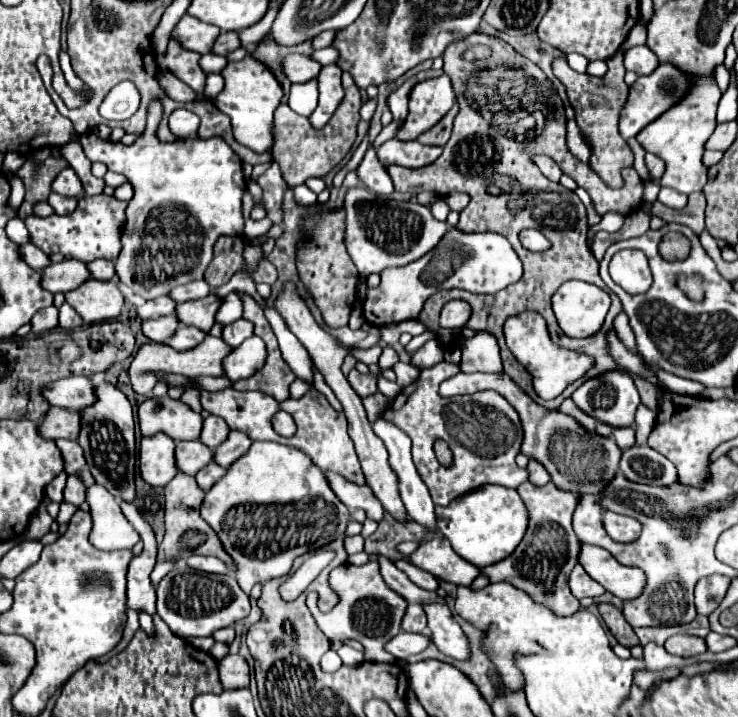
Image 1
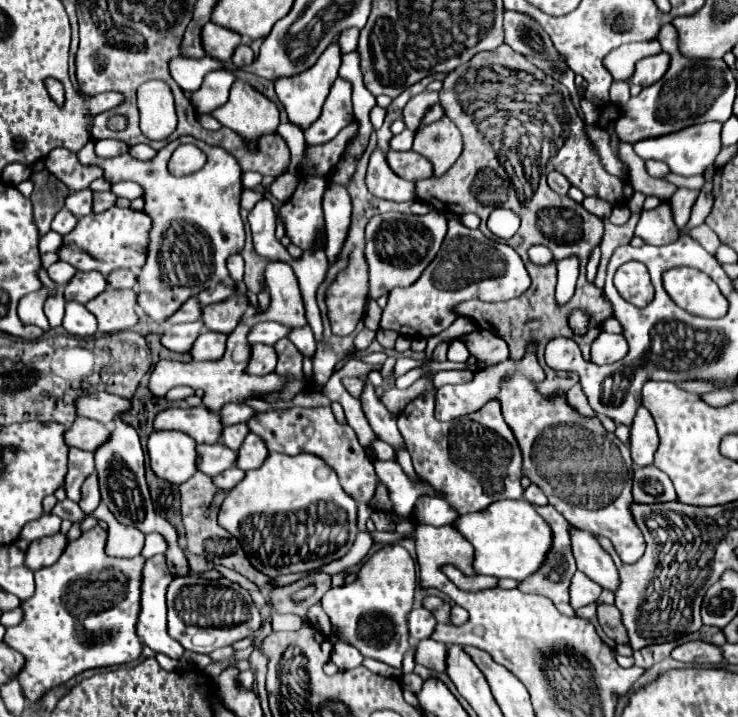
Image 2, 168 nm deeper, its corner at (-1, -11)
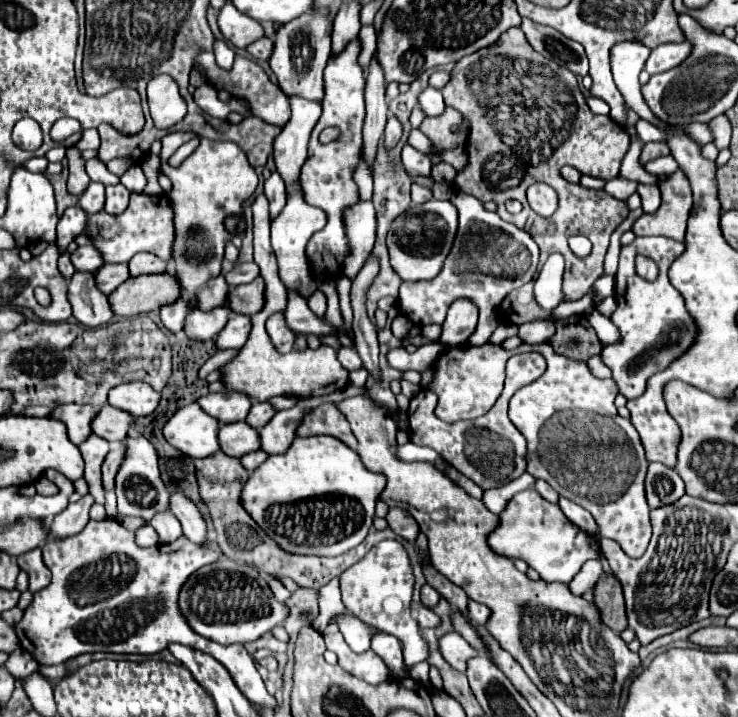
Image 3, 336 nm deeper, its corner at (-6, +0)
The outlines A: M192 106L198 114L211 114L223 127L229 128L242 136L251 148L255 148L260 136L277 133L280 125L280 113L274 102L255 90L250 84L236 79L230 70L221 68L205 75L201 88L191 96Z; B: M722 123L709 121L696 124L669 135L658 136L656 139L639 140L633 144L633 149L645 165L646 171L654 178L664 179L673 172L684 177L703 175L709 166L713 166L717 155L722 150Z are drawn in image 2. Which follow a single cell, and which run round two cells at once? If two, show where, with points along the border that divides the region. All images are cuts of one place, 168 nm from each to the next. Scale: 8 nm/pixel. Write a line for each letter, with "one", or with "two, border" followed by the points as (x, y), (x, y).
A: two, border (236, 79), (231, 84), (228, 99), (210, 113)
B: two, border (644, 161), (646, 159), (662, 161), (670, 171)

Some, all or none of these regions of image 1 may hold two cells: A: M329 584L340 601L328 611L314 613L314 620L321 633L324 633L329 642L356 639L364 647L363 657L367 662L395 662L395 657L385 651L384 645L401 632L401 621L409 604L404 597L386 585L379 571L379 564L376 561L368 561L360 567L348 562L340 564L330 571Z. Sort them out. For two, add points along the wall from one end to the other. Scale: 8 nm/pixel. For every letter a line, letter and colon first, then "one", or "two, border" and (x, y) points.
A: one

